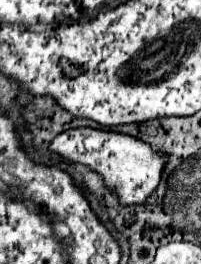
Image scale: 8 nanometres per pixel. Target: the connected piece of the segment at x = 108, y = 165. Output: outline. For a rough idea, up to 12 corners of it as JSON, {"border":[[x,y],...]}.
{"border":[[62,131],[52,153],[90,167],[120,205],[144,205],[168,153],[116,131]]}

